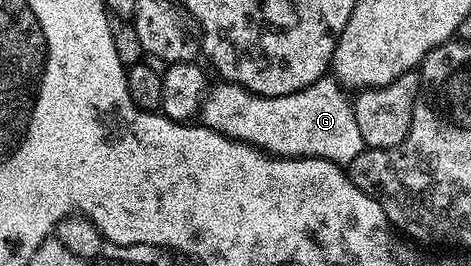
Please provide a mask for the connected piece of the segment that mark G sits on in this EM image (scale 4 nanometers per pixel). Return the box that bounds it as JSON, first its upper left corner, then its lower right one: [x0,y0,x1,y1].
[198,77,366,168]

